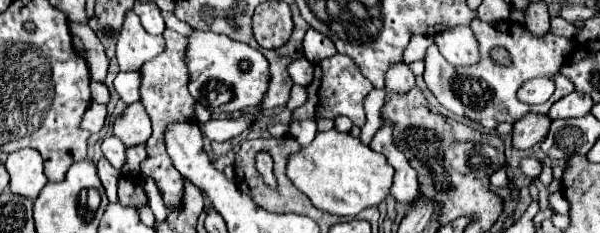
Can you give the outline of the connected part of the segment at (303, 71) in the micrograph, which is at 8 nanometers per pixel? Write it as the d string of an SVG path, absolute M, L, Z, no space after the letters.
M298 57L286 67L290 79L294 83L298 83L298 85L308 85L312 81L312 69L314 67L312 67L312 63L306 57Z

